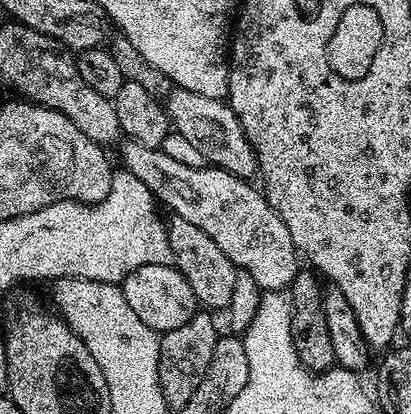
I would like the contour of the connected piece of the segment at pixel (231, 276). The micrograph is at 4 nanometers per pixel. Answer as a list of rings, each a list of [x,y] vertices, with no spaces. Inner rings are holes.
[[[171,216],[166,233],[171,245],[172,264],[188,279],[199,306],[206,311],[228,308],[234,301],[240,278],[240,270],[234,266],[232,259],[228,259],[228,255],[224,255],[224,251],[220,251],[220,247],[216,247],[216,243],[212,243],[204,231],[200,231],[200,227],[192,227],[188,219]]]

